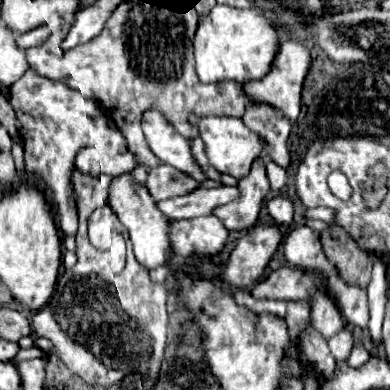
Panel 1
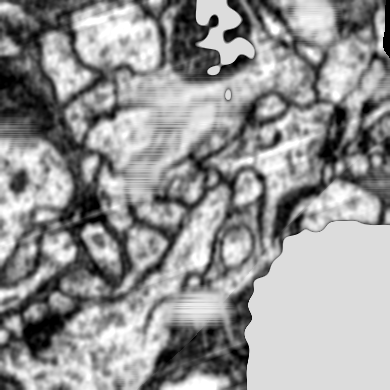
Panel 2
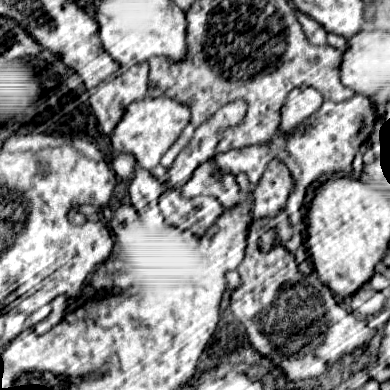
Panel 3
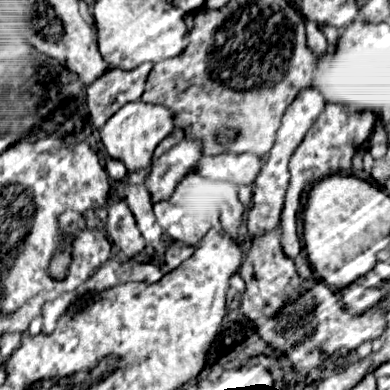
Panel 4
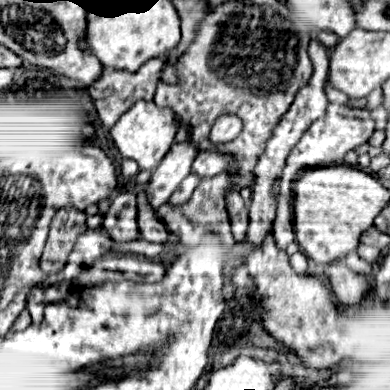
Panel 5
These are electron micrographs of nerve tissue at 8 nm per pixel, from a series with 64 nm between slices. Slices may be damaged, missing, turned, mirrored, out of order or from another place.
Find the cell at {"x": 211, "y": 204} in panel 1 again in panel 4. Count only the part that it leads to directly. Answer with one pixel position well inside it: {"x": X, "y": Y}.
{"x": 188, "y": 225}

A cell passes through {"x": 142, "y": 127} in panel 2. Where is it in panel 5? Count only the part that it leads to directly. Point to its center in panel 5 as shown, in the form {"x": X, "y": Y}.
{"x": 145, "y": 133}

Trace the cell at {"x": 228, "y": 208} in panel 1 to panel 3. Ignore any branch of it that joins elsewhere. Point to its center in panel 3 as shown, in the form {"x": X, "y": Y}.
{"x": 145, "y": 190}

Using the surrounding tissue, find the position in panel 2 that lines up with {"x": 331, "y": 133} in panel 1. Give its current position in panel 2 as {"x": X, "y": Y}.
{"x": 24, "y": 122}

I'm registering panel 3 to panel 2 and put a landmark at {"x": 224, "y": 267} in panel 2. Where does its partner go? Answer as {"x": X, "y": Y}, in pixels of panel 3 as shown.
{"x": 259, "y": 259}

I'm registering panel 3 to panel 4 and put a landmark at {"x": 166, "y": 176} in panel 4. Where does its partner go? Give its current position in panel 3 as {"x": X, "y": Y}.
{"x": 175, "y": 174}

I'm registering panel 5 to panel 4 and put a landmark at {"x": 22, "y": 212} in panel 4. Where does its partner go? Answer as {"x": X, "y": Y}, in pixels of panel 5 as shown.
{"x": 25, "y": 204}

